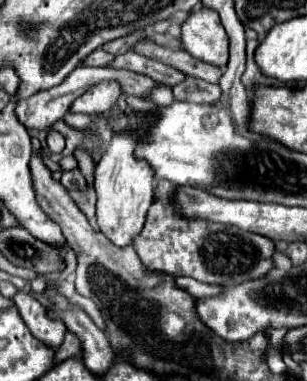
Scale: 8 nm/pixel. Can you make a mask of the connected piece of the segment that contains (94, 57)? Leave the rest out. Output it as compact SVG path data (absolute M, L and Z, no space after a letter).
M99 47L97 51L93 51L93 53L85 59L83 65L89 65L89 67L107 67L107 65L111 65L113 61L115 61L115 55L107 53L107 51L103 51L103 49Z

